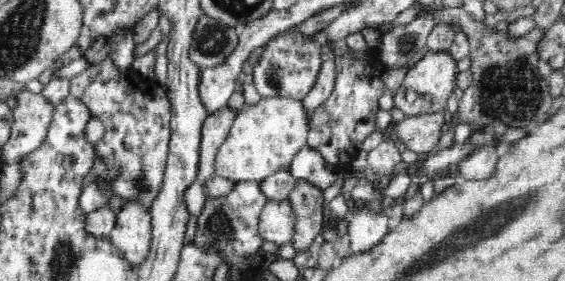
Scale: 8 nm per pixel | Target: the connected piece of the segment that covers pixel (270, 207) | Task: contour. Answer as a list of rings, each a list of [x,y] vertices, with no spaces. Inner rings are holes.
[[[267,200],[259,220],[259,234],[267,242],[283,246],[292,239],[295,215],[288,200]]]

